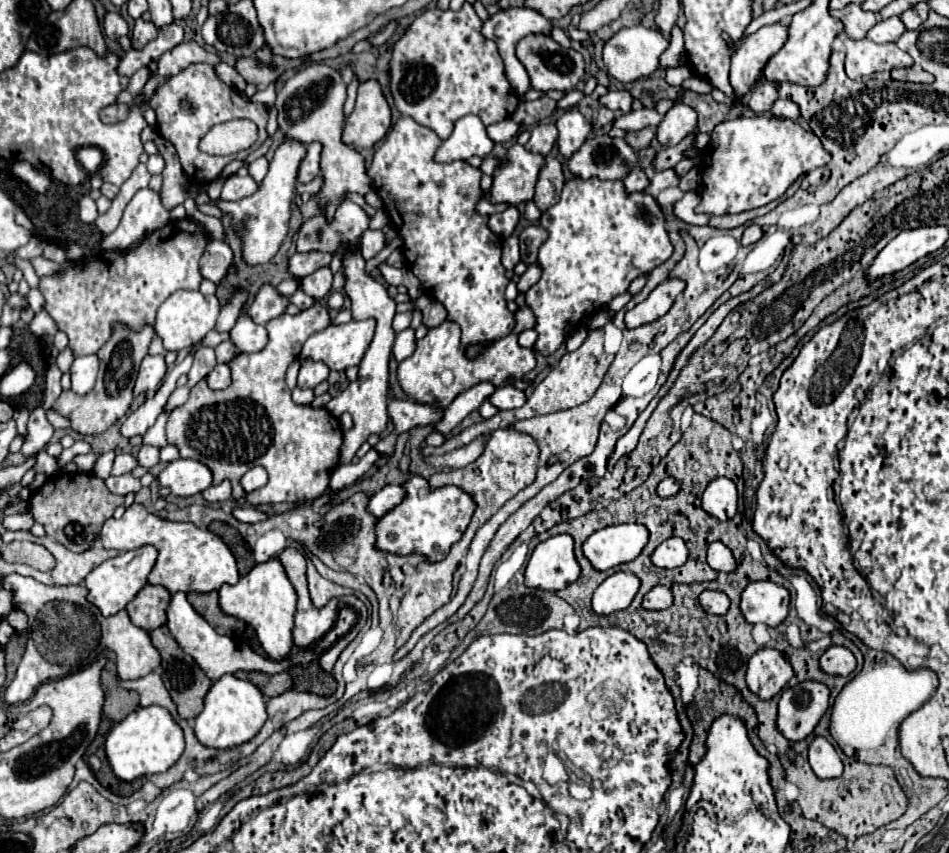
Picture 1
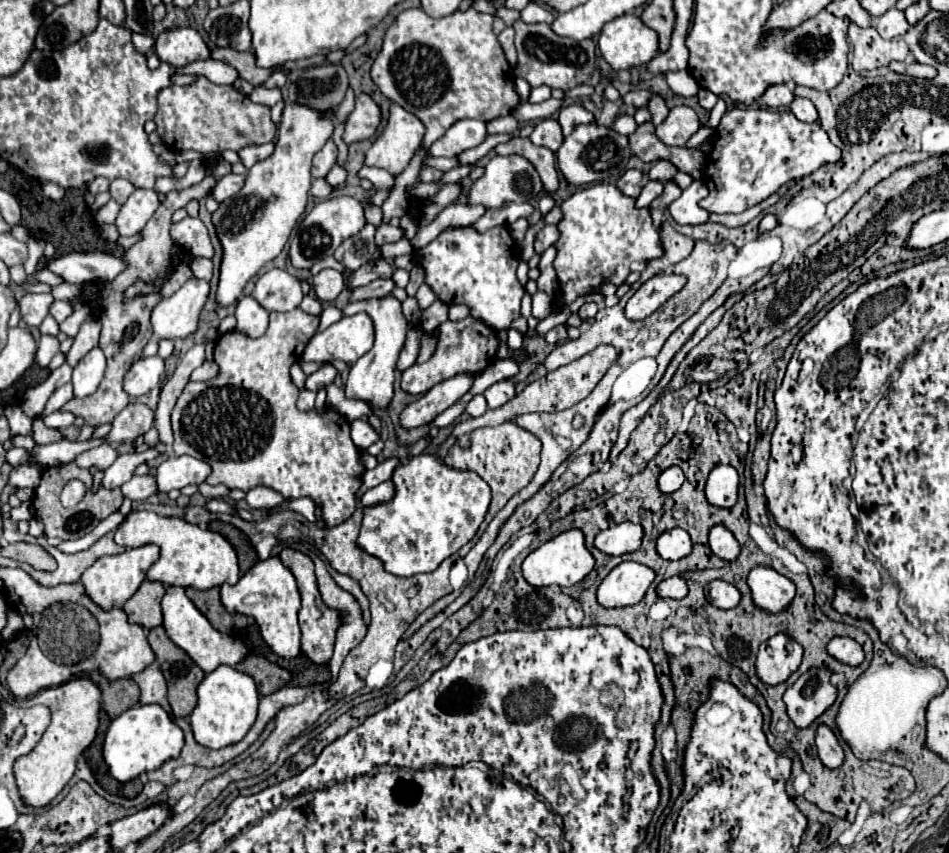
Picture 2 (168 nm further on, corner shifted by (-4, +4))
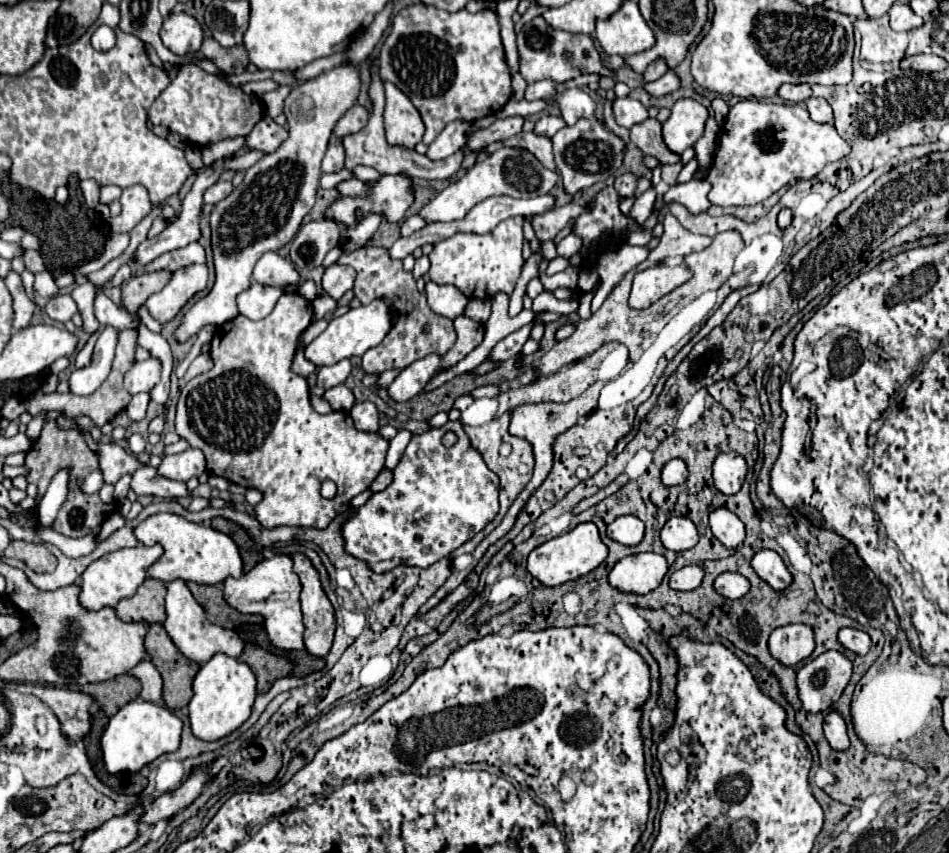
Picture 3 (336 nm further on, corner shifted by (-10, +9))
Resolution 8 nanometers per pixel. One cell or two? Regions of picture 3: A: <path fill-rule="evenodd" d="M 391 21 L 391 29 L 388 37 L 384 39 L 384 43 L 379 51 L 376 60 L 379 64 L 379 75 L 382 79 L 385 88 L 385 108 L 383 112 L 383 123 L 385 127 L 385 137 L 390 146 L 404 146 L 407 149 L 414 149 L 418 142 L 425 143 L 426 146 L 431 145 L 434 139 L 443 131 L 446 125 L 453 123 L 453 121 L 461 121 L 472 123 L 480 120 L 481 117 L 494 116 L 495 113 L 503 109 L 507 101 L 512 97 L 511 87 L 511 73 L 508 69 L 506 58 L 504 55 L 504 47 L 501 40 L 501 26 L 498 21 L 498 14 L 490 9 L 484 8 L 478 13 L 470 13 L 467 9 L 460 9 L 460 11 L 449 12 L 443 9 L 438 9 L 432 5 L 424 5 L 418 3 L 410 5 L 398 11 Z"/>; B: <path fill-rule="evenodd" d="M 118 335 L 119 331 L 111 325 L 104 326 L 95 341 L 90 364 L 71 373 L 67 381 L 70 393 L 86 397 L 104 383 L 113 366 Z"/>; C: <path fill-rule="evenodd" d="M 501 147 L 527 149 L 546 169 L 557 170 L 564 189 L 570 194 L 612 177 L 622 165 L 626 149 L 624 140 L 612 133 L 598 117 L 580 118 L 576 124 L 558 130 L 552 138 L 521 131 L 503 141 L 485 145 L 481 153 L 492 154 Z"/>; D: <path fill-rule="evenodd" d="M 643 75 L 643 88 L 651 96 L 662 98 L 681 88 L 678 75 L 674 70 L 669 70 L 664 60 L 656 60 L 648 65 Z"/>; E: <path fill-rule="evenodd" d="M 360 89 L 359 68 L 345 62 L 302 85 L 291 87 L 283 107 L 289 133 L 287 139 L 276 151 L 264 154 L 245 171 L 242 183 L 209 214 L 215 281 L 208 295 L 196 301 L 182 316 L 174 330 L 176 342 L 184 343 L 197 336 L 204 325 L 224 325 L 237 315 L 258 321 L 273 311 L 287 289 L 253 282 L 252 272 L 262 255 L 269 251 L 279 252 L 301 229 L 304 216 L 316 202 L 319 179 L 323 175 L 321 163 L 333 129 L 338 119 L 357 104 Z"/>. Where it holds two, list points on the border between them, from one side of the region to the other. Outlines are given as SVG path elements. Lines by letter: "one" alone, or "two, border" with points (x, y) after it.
A: two, border (383, 82), (389, 80), (395, 84), (409, 98), (417, 110), (424, 128), (421, 142)
B: one
C: two, border (551, 138), (553, 154), (556, 169)
D: two, border (668, 70), (658, 78), (644, 83)
E: two, border (252, 281), (249, 287), (236, 297), (239, 314)

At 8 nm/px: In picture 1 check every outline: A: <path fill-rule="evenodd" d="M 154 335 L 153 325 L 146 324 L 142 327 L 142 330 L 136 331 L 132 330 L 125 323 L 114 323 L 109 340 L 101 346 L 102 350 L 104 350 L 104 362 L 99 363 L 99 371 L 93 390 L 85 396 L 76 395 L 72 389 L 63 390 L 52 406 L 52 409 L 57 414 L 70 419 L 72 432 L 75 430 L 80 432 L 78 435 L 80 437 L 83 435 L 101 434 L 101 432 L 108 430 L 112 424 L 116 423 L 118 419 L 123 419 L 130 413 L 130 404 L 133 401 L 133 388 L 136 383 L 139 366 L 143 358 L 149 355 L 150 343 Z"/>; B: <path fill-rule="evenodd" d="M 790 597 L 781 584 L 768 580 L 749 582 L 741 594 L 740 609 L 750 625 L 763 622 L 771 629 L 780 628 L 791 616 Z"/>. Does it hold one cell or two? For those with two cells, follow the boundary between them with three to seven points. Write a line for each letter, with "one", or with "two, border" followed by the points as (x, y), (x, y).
A: one
B: one

